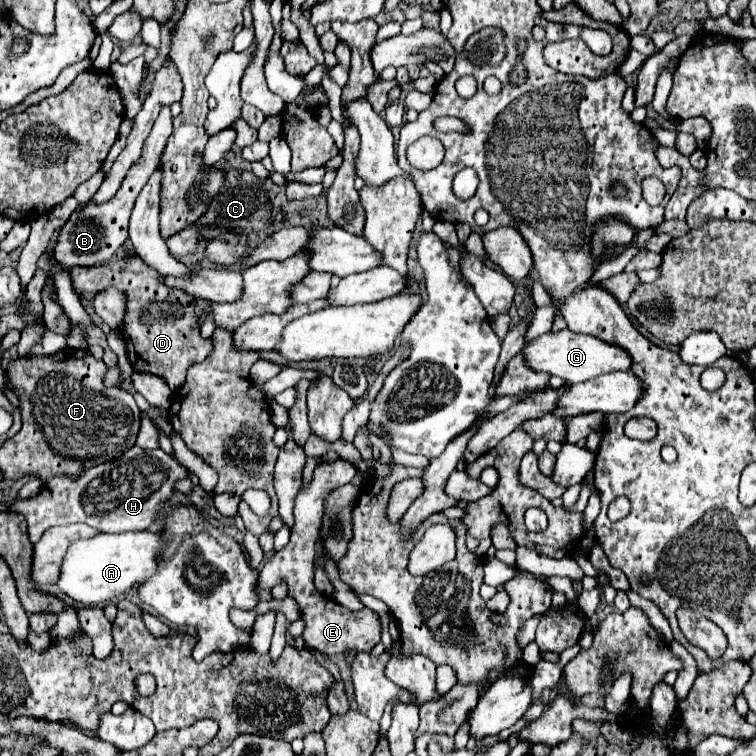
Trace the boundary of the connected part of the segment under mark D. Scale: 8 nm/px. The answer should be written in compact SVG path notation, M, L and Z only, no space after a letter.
M136 256L128 262L112 260L108 264L90 266L90 268L76 266L76 268L72 268L72 280L74 280L74 290L78 294L84 294L88 300L92 300L98 290L104 290L108 286L116 286L122 292L126 292L128 312L126 312L126 326L124 326L122 336L124 336L124 342L126 342L126 348L128 348L128 358L130 358L132 366L138 368L138 372L150 372L150 374L164 378L166 384L174 392L184 384L186 368L196 364L196 362L202 362L206 356L212 354L212 338L202 338L202 334L200 334L200 320L196 320L196 304L194 304L192 296L188 296L186 292L180 292L178 288L168 288L160 280L160 274L150 270Z

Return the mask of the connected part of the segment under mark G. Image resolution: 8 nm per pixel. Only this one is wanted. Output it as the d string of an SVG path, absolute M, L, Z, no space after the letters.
M568 328L560 330L556 334L554 332L542 334L540 338L532 340L528 346L524 346L522 354L526 356L528 366L532 370L560 376L568 384L586 382L586 380L596 378L600 374L618 372L618 370L630 370L632 368L632 358L628 356L628 352L624 352L624 348L620 348L616 344L608 344L608 342L604 342L600 338L594 338L594 336L570 332Z

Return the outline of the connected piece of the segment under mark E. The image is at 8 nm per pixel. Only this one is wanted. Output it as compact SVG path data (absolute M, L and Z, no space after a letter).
M338 460L332 464L320 464L314 470L312 482L308 486L302 486L296 504L294 504L294 526L290 534L290 542L274 552L274 556L262 566L260 578L258 578L258 589L272 589L276 584L286 584L288 586L288 596L296 600L300 606L300 618L304 622L304 646L312 652L324 654L324 656L334 656L334 654L346 654L346 652L370 652L382 636L382 624L378 616L370 608L362 608L358 612L352 612L332 598L320 594L314 588L314 560L316 560L316 540L320 538L320 524L322 524L322 514L324 514L324 500L330 496L336 488L348 484L358 472L358 466L348 462L348 460Z

